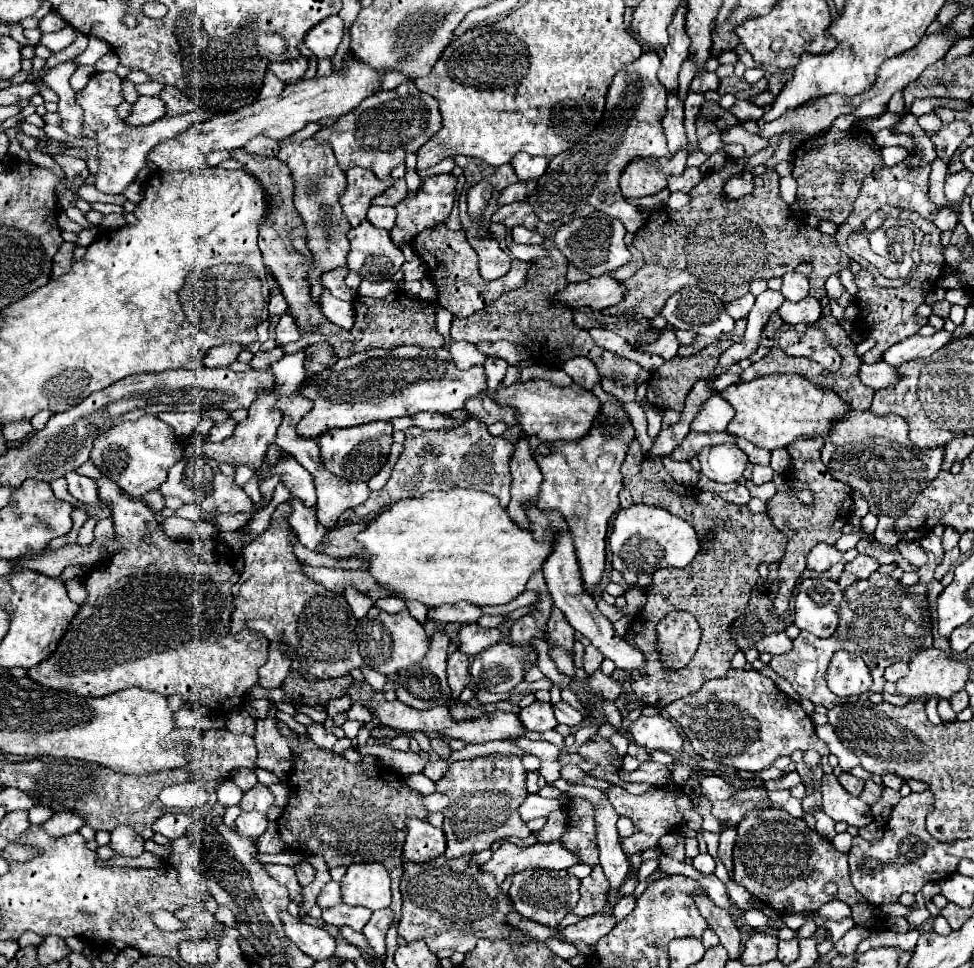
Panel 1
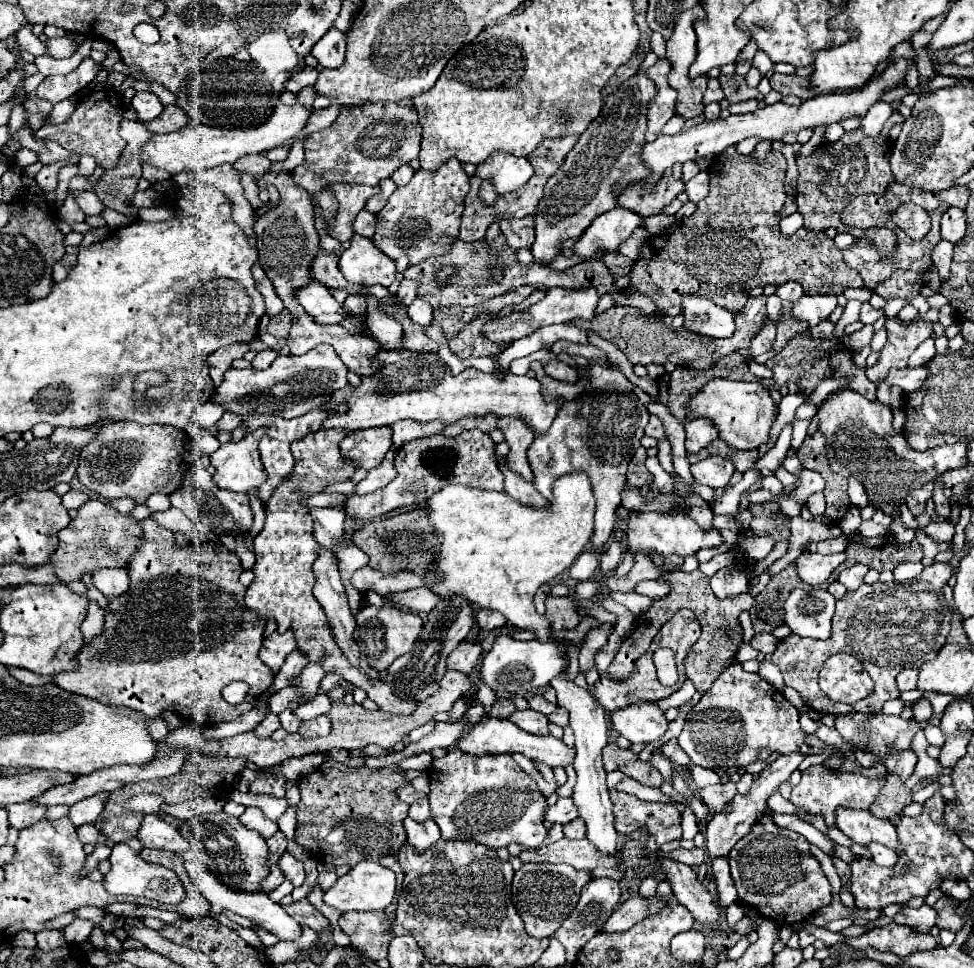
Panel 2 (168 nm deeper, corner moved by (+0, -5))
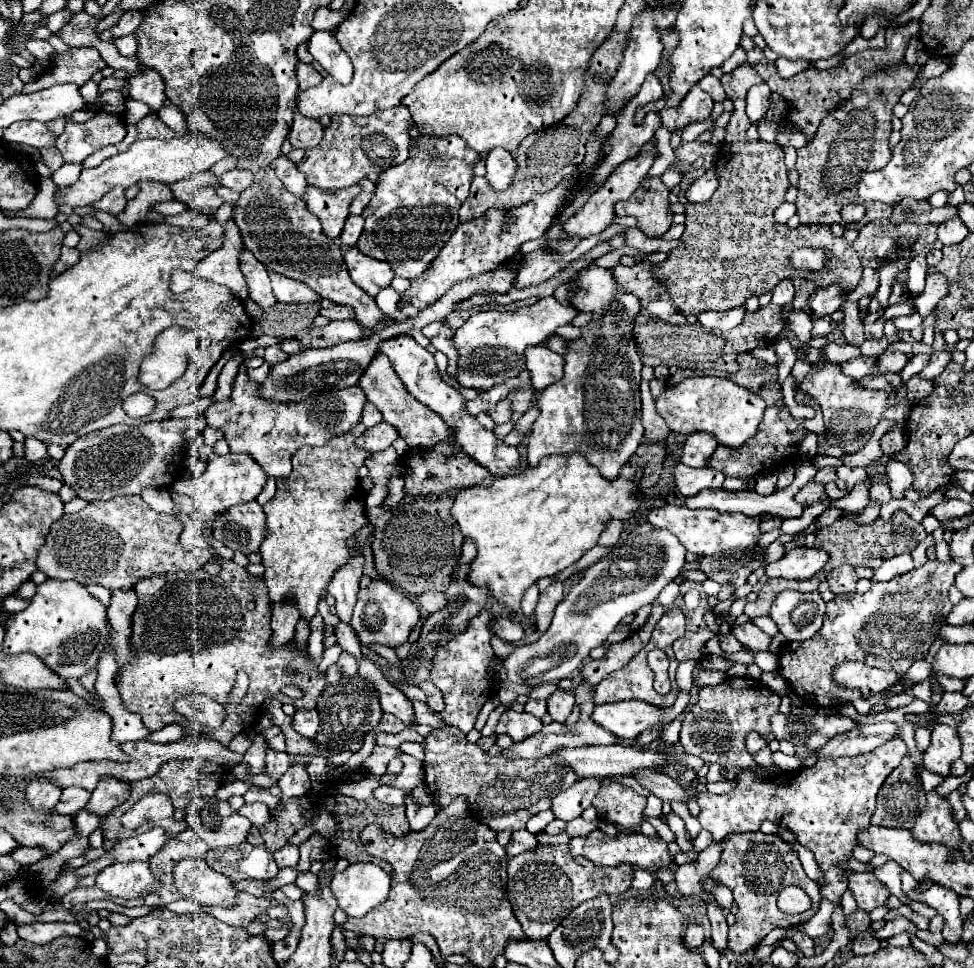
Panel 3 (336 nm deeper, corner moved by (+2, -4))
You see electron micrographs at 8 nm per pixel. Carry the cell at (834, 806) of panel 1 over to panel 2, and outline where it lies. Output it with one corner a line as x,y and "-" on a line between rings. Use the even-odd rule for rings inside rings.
838,811
836,815
836,827
842,829
844,835
848,835
858,845
870,845
872,841
882,843
896,853
902,851
902,845
898,841
896,825
888,819
878,819
870,811

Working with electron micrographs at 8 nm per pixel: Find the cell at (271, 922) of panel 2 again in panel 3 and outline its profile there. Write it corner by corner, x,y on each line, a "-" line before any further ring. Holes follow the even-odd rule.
186,858
174,868
176,888
190,900
210,908
232,908
238,896
234,882
212,870
204,858

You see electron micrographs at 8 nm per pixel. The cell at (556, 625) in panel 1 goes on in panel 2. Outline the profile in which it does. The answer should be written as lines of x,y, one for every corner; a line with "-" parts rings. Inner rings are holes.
550,595
546,599
546,613
544,617
548,619
550,627
554,631
564,631
566,627
574,627
576,621
576,605
572,597
554,597

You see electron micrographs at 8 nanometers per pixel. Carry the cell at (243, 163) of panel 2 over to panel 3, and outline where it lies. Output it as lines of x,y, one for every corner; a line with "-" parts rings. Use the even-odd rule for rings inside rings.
236,168
236,170
230,170
230,172
226,172
226,174
220,176
220,184
226,186
226,188
232,188
236,192
246,190
252,182
254,182
252,170
238,170

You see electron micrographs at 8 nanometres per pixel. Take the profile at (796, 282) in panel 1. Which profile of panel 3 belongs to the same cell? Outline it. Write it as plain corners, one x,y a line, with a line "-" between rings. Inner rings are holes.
782,280
782,282
774,288
774,292
772,292
772,302
778,304
778,306
790,304
792,298
794,298
794,284
792,284
792,280

